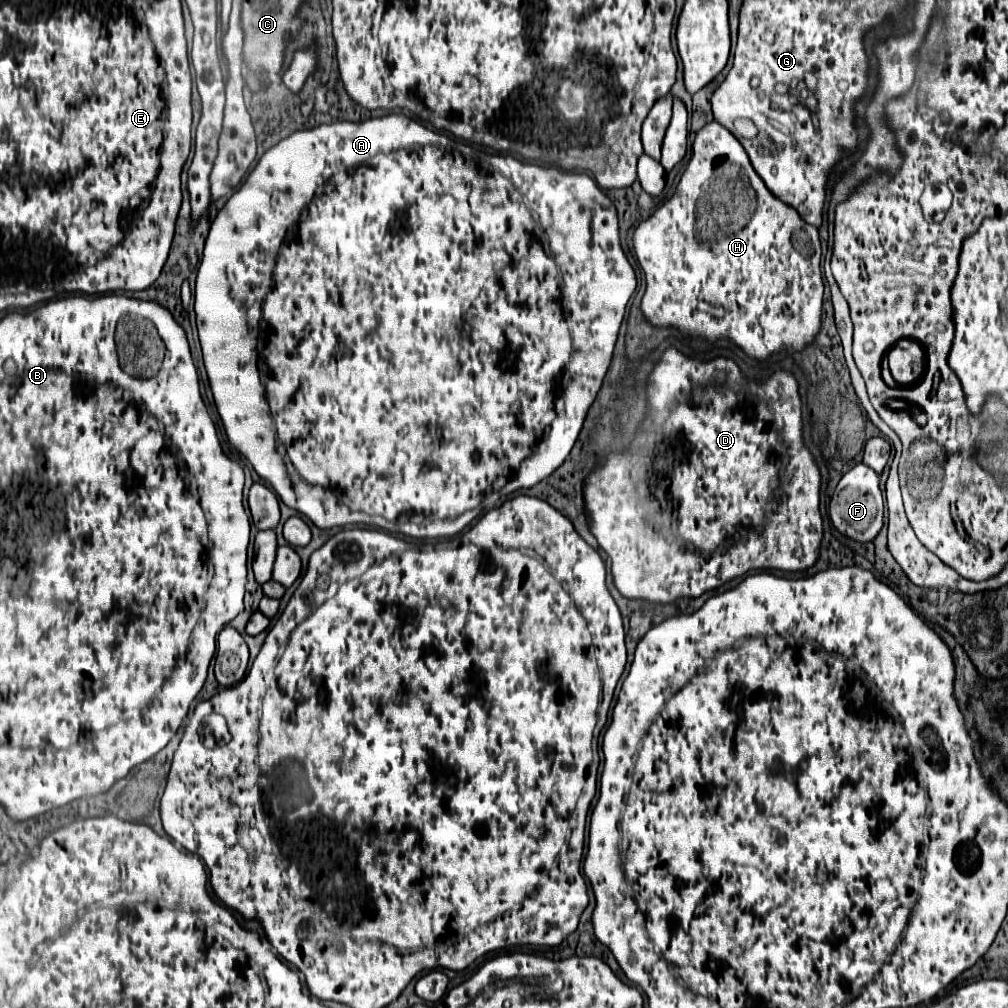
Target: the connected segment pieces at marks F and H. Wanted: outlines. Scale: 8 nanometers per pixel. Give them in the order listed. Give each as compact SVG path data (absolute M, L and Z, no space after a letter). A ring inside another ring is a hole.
M863 462L857 464L837 484L835 504L831 508L835 508L831 510L831 522L839 532L859 542L873 540L883 526L883 496L879 490L879 476L871 472L871 468L867 468Z
M709 122L697 132L693 142L693 156L681 176L675 194L649 220L639 224L633 242L637 260L647 278L647 290L641 300L641 310L651 324L677 326L683 338L694 340L698 337L712 344L721 338L731 338L749 356L761 360L775 350L791 346L797 346L797 350L801 350L805 344L813 342L819 330L824 295L822 267L819 266L822 259L819 232L811 224L803 222L791 206L775 200L775 196L767 190L763 180L753 170L739 140L717 122ZM739 168L743 168L743 176L751 180L751 184L743 184L743 192L735 190ZM701 300L723 306L727 310L725 316L713 318L711 314L701 312L697 308Z

